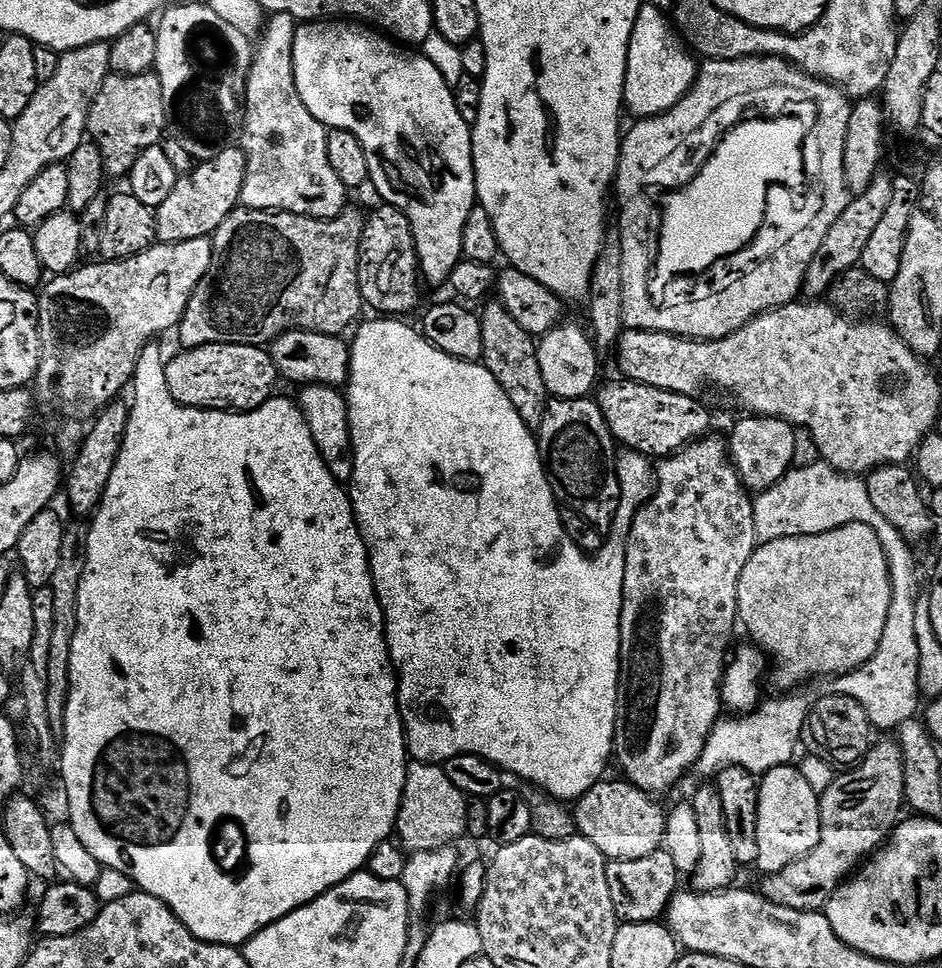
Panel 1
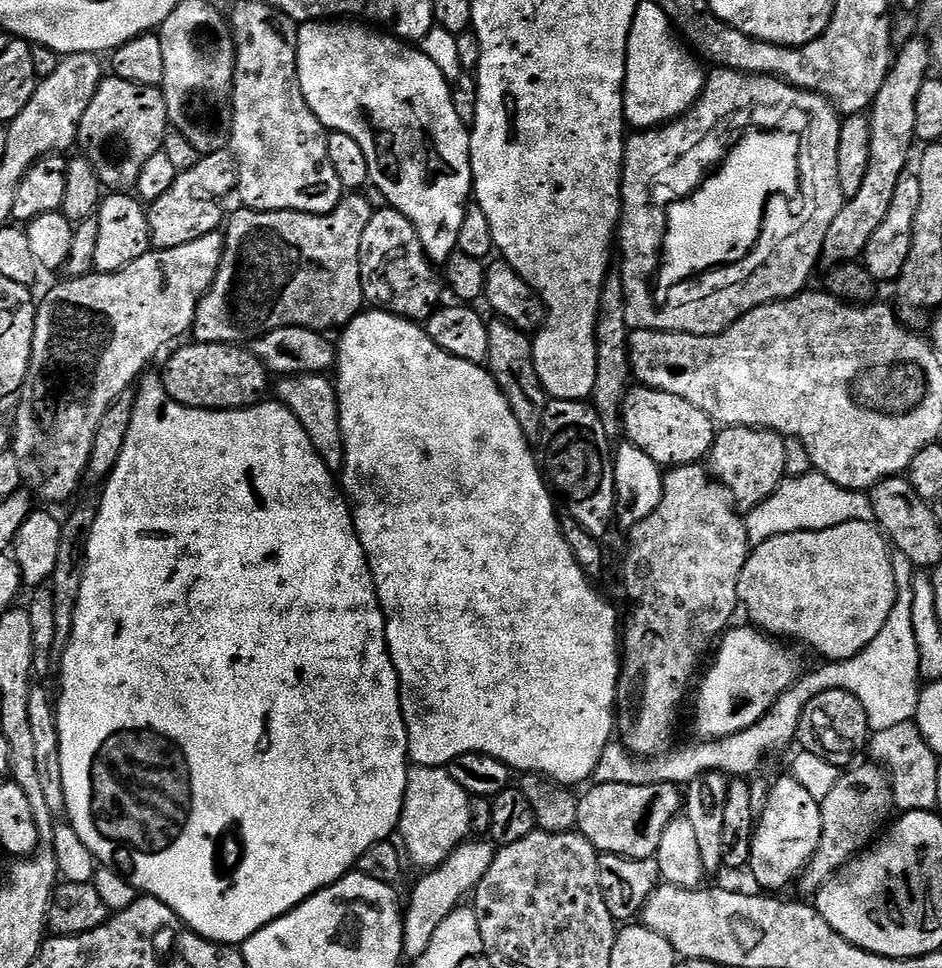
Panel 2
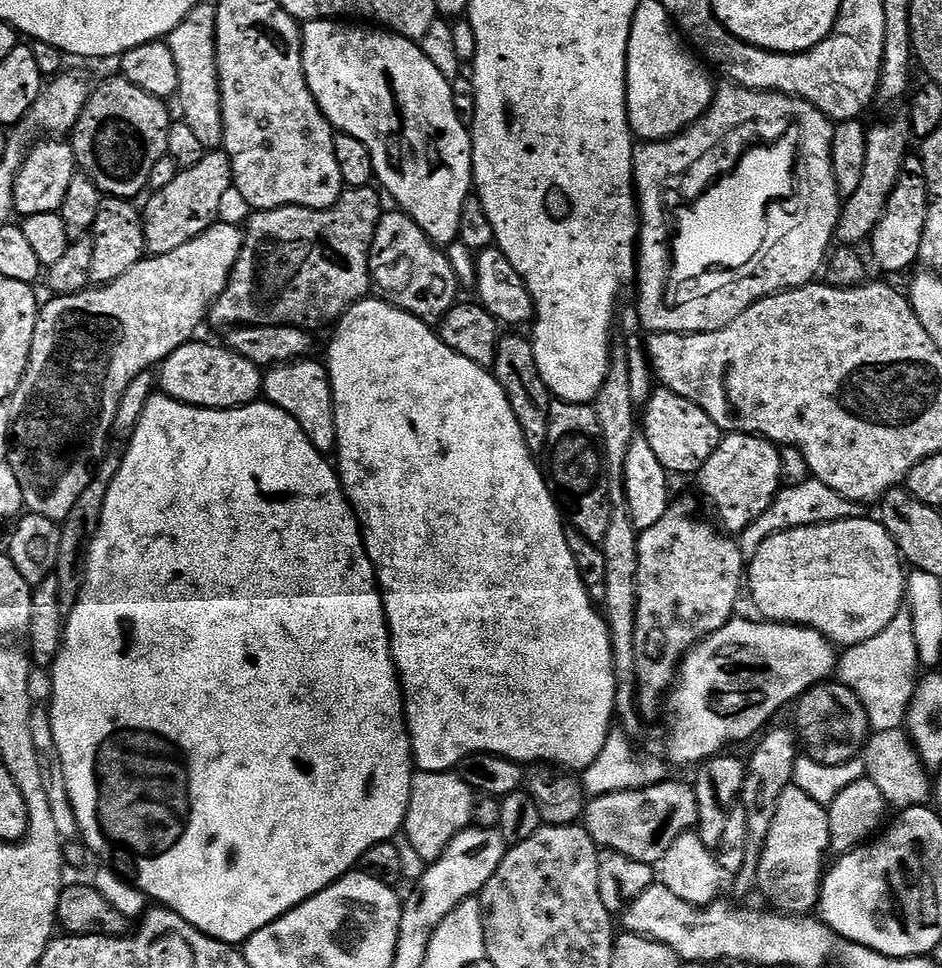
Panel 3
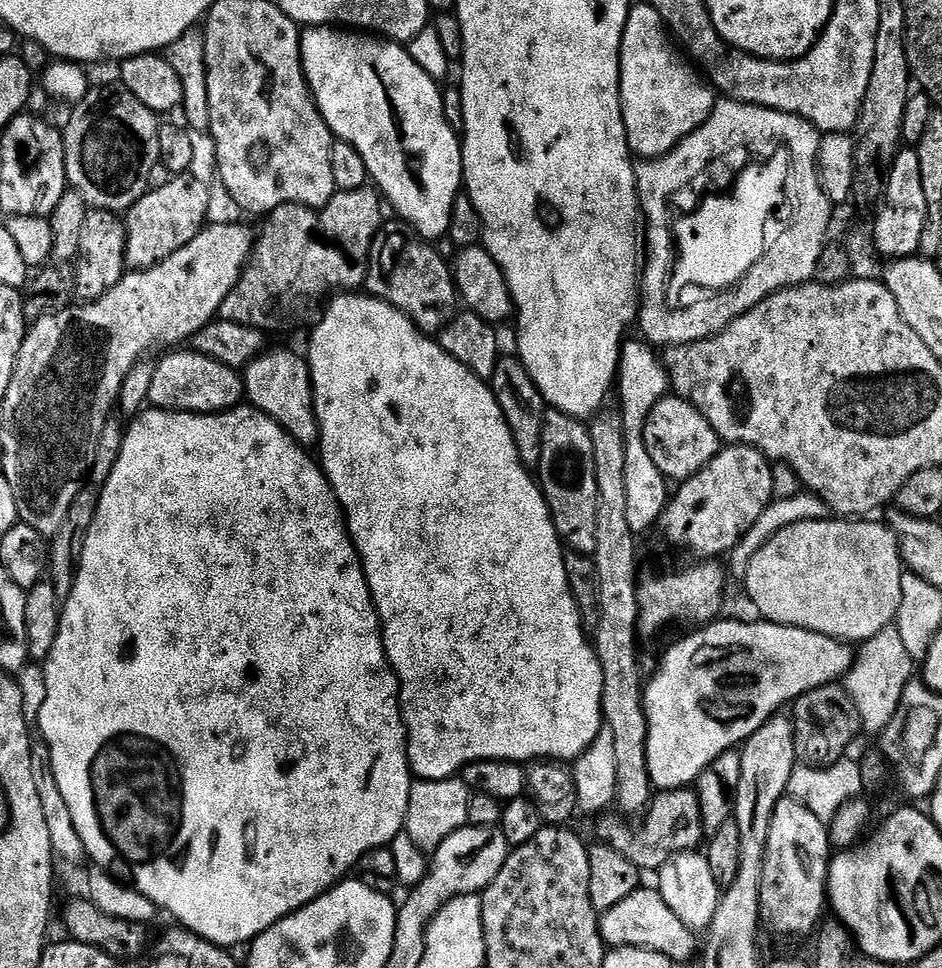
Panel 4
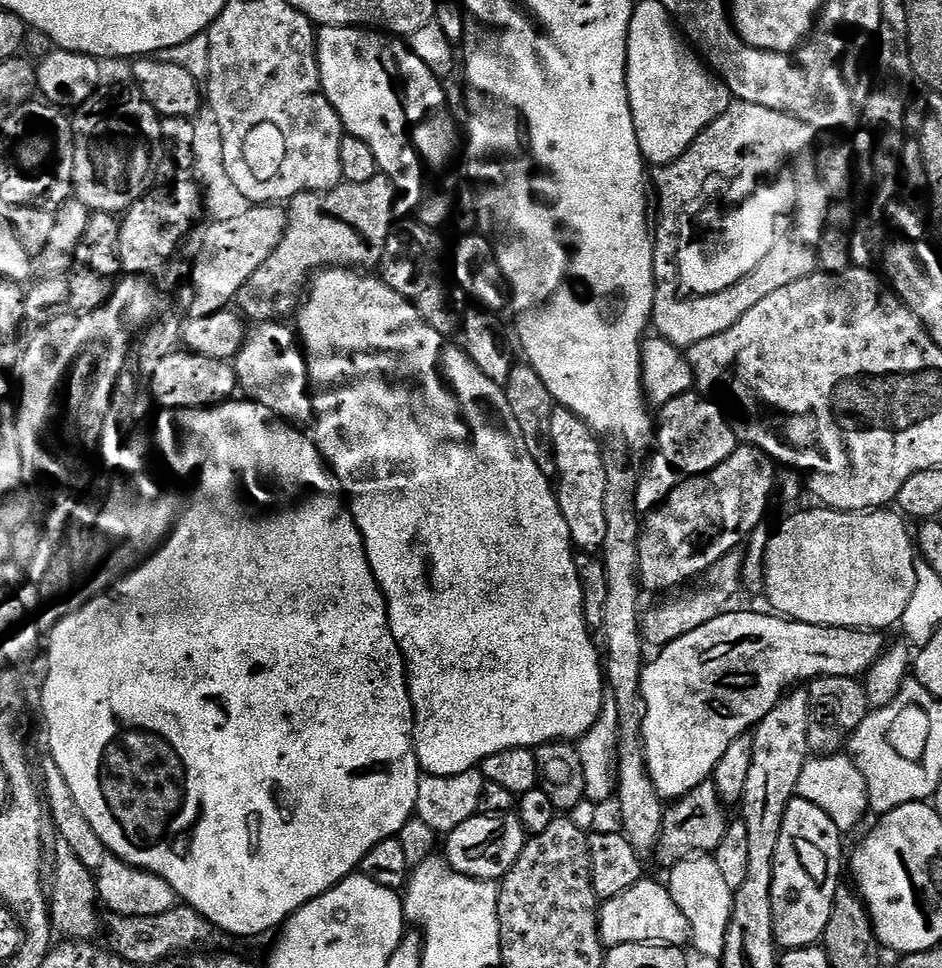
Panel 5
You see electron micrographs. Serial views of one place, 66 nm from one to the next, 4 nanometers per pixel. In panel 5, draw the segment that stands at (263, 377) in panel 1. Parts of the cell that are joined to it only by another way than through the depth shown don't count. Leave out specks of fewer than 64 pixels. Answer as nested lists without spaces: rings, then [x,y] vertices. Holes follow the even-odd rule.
[[[176,351],[163,359],[150,380],[152,396],[164,410],[211,408],[235,397],[238,392],[235,367],[227,360],[200,356],[197,352]]]

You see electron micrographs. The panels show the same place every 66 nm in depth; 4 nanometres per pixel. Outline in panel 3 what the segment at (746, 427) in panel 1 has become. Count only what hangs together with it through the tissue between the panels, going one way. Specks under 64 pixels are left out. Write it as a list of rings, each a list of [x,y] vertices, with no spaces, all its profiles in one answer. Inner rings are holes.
[[[730,432],[721,439],[720,445],[706,458],[700,467],[700,492],[708,504],[713,504],[715,523],[725,533],[739,534],[770,506],[782,485],[781,449],[763,436],[750,432]]]

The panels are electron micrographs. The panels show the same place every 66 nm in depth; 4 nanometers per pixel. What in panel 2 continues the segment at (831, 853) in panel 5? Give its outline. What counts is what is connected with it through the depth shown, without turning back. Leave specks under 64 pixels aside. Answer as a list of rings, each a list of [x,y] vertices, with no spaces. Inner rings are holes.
[[[785,774],[784,777],[781,778],[777,784],[773,783],[768,790],[768,799],[763,801],[762,808],[764,808],[764,813],[761,811],[758,816],[758,823],[756,826],[756,833],[752,836],[752,853],[750,854],[750,858],[748,859],[748,868],[750,869],[750,873],[752,872],[752,876],[757,880],[758,883],[761,884],[763,891],[768,894],[780,894],[783,888],[788,888],[797,883],[800,879],[801,872],[807,868],[808,863],[814,858],[814,854],[818,850],[818,842],[822,838],[822,814],[820,813],[820,801],[815,800],[813,795],[809,793],[802,786],[802,784],[795,780],[795,778],[791,774]]]

